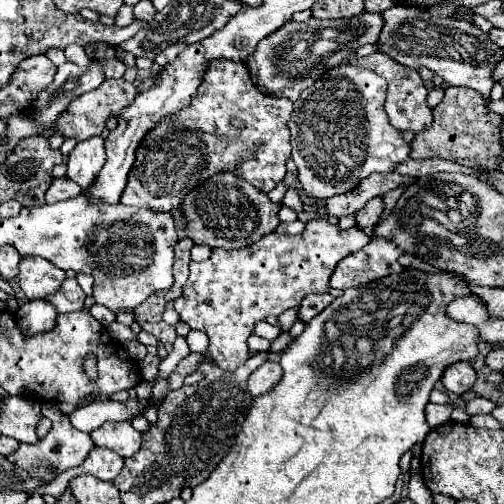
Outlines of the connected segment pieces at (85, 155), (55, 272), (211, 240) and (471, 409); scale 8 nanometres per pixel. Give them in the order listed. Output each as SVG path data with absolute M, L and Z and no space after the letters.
M90 136L86 142L78 142L68 158L68 178L88 188L106 160L104 140L100 136Z
M42 258L20 260L20 288L28 300L44 300L50 294L58 292L66 280L66 272Z
M218 172L212 178L200 182L182 200L182 216L186 220L184 232L196 246L238 250L258 242L262 236L274 232L280 224L278 210L282 206L272 202L264 192L256 190L246 180L232 172Z
M476 398L476 400L472 400L472 402L466 404L466 412L470 416L472 414L490 414L494 408L496 408L496 404L490 402L490 400L486 400L486 398Z

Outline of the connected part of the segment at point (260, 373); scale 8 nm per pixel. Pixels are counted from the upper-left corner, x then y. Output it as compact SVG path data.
M264 362L262 366L258 366L256 372L250 374L250 378L248 378L248 390L250 390L250 394L252 396L266 394L282 378L280 370L282 368L276 362Z

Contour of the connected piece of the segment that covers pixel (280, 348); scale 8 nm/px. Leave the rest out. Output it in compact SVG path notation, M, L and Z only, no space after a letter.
M282 331L280 333L280 336L278 336L278 338L271 342L269 351L273 354L281 353L287 348L287 346L289 345L288 343L290 343L291 340L292 339L289 336L289 333Z

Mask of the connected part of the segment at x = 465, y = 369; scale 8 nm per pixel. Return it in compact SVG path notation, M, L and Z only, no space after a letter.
M452 364L450 368L446 368L446 372L442 376L444 388L452 394L470 392L474 382L476 382L476 372L470 364Z

